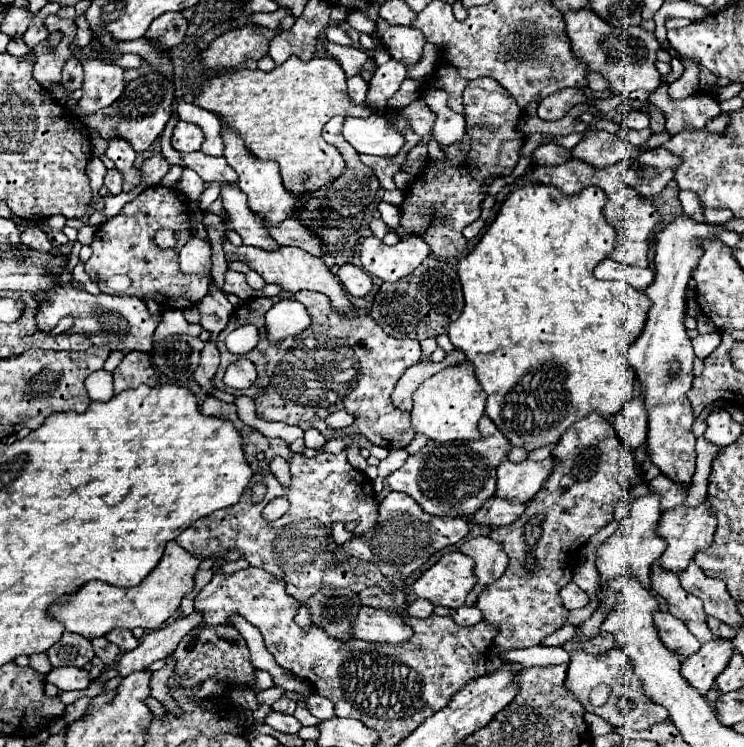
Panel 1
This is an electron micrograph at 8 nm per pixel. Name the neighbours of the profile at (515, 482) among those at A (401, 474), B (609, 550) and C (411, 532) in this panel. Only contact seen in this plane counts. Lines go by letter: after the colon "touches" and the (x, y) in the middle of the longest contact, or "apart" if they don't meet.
A: touches (496, 475)
B: apart
C: apart

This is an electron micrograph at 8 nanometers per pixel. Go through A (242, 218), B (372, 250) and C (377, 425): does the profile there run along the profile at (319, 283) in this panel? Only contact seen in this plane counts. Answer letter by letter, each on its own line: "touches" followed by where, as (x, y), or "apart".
A: touches (260, 247)
B: apart
C: touches (327, 297)

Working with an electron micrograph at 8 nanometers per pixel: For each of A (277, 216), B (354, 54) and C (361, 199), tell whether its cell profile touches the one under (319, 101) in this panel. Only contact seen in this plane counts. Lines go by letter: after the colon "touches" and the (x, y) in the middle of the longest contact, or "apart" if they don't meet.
A: touches (259, 157)
B: touches (339, 65)
C: touches (334, 146)

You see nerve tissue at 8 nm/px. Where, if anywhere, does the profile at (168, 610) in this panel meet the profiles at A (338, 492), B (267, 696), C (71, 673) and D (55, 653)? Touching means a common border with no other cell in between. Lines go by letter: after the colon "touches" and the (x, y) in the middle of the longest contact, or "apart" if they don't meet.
A: touches (188, 551)
B: apart
C: apart
D: touches (78, 633)

